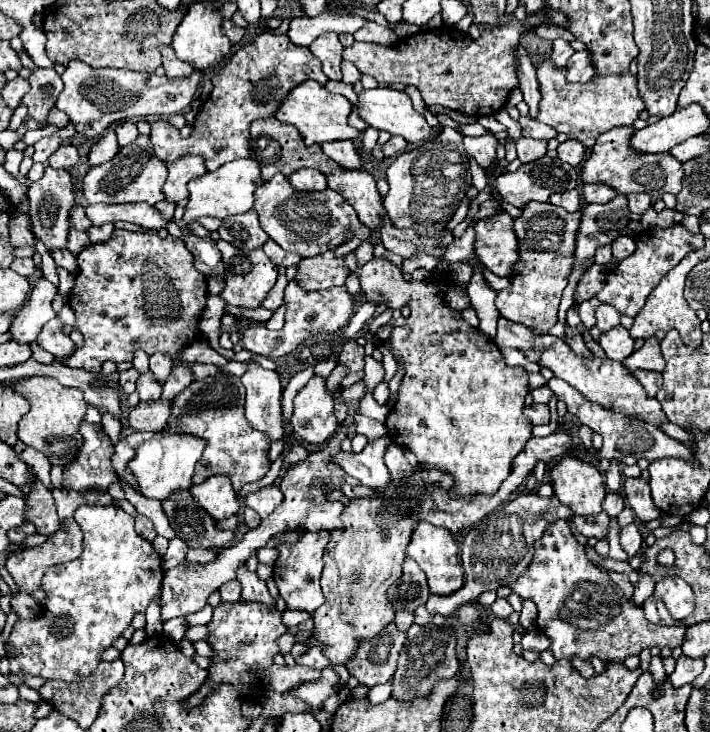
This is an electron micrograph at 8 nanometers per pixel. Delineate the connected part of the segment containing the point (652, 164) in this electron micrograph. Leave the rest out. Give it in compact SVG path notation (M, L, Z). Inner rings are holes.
M617 127L607 133L603 133L595 147L591 149L591 155L585 159L581 167L581 181L583 183L603 183L617 193L629 195L629 193L643 193L643 191L663 191L677 195L681 191L683 183L683 163L679 163L671 153L661 155L649 155L639 153L629 147L629 137L633 135L633 127Z

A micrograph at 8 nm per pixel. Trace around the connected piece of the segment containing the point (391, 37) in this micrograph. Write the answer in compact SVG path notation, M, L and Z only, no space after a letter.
M367 21L353 36L356 41L373 42L386 47L397 44L400 39L392 30L373 21Z

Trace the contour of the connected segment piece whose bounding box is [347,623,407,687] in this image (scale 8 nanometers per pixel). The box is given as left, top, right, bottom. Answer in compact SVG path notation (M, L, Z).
M391 623L381 635L361 643L357 655L347 663L349 675L365 687L387 683L397 669L397 657L405 637L407 635L397 631L395 623Z

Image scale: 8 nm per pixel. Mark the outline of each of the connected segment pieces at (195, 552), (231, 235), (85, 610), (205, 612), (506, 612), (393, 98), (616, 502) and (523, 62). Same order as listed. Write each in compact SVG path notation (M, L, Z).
M189 549L186 554L186 559L188 561L195 561L200 563L208 563L215 559L217 554L213 551L207 551L202 549Z
M253 209L241 215L227 217L223 221L223 227L219 227L219 235L221 239L229 241L231 245L243 251L261 249L267 241L267 233L257 223L257 213Z
M83 505L75 511L75 521L83 531L83 553L69 563L61 563L45 573L43 587L47 591L47 601L41 601L45 613L35 621L17 621L13 633L9 635L9 645L13 643L15 655L9 659L11 673L17 677L41 675L45 679L79 681L89 675L101 663L105 649L113 645L117 637L131 625L137 613L145 613L151 601L161 593L161 557L153 545L139 537L133 527L133 517L129 517L121 507L89 507Z
M207 605L205 609L201 609L201 611L197 611L197 613L191 613L191 615L187 615L185 619L187 619L187 623L193 627L193 625L207 625L207 621L211 619L211 605Z
M497 599L497 601L491 605L491 611L493 611L495 617L501 617L501 619L507 619L507 617L513 613L513 609L509 607L509 601L507 601L507 599Z
M375 87L375 89L363 89L359 93L359 105L353 107L359 109L359 115L375 129L385 129L391 135L403 137L407 143L419 143L429 137L433 137L433 127L425 121L423 115L419 115L405 91L391 89L391 87Z
M609 491L607 497L605 497L605 501L603 501L603 511L605 511L607 515L615 517L615 515L619 515L619 513L623 511L623 507L625 507L625 499L623 499L623 495L621 495L621 493L613 493L613 491Z
M523 47L517 49L517 59L519 59L519 89L525 97L525 103L529 105L529 117L535 119L537 117L537 107L541 101L541 93L537 87L537 75L535 75L535 67L531 63L531 57L527 55L527 51Z

